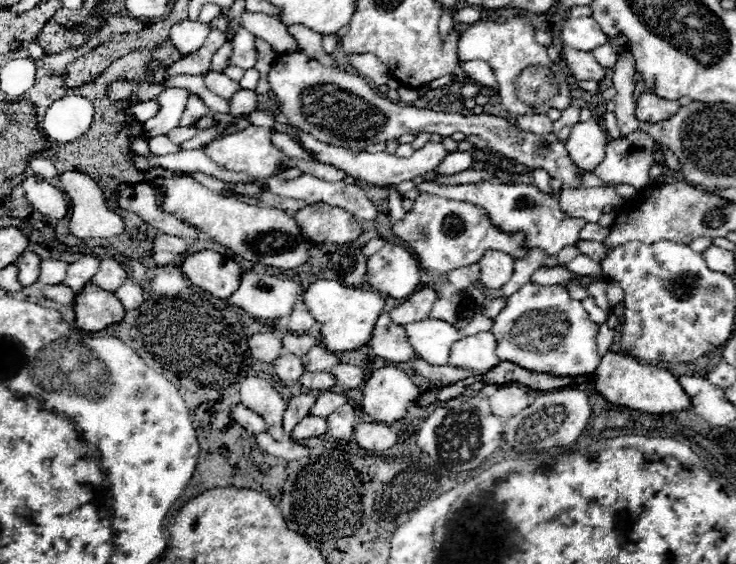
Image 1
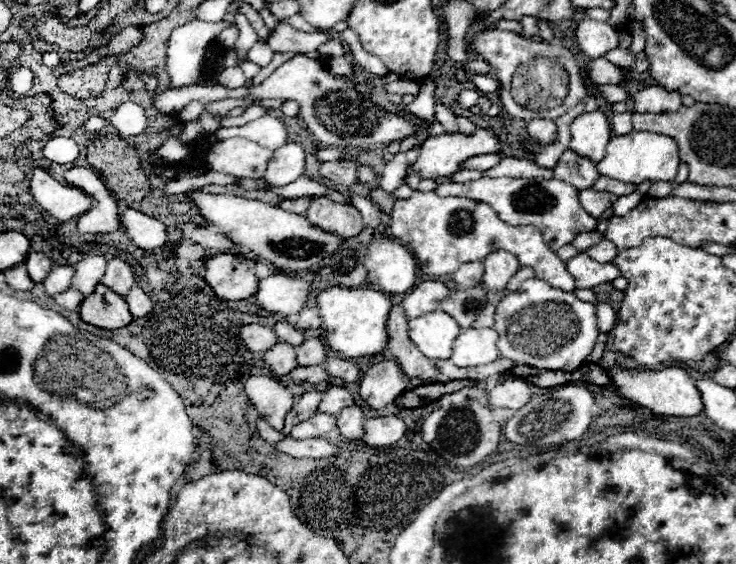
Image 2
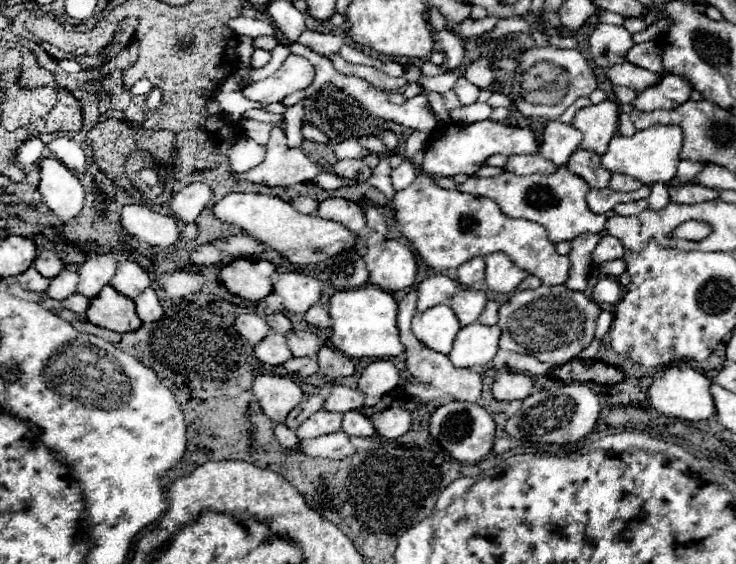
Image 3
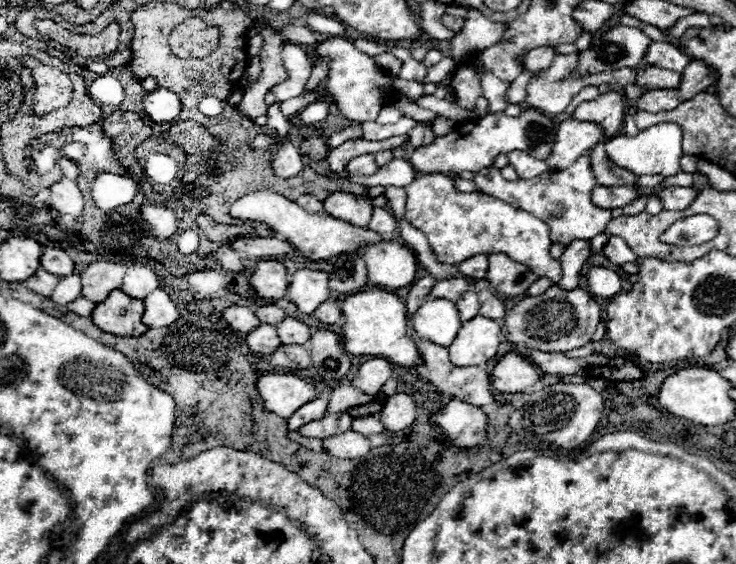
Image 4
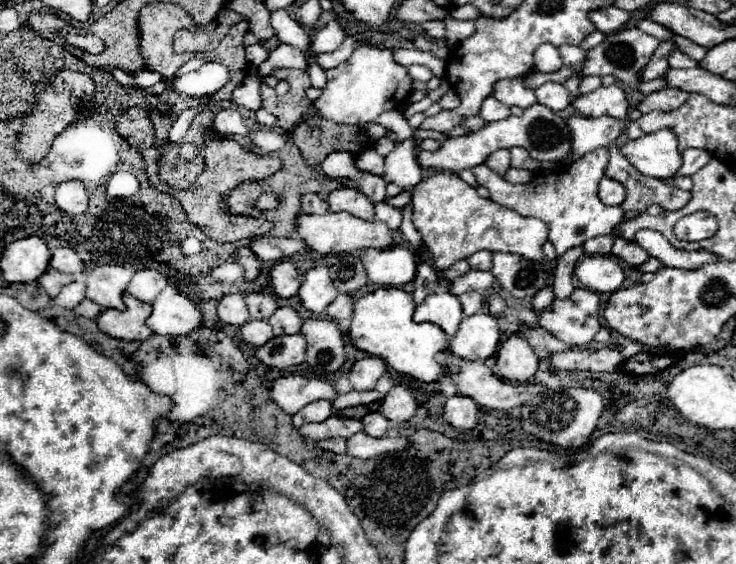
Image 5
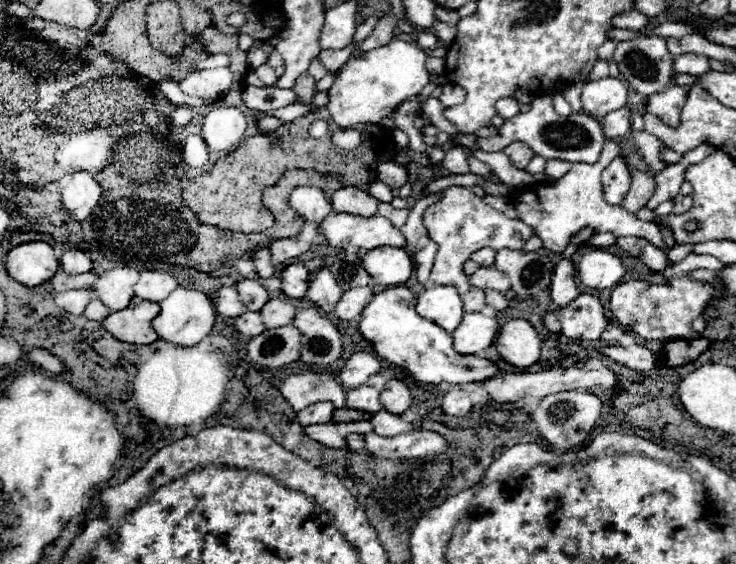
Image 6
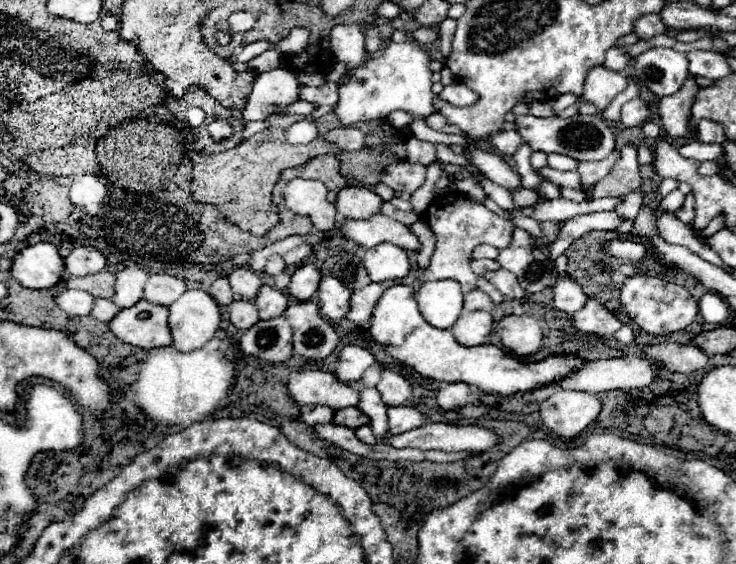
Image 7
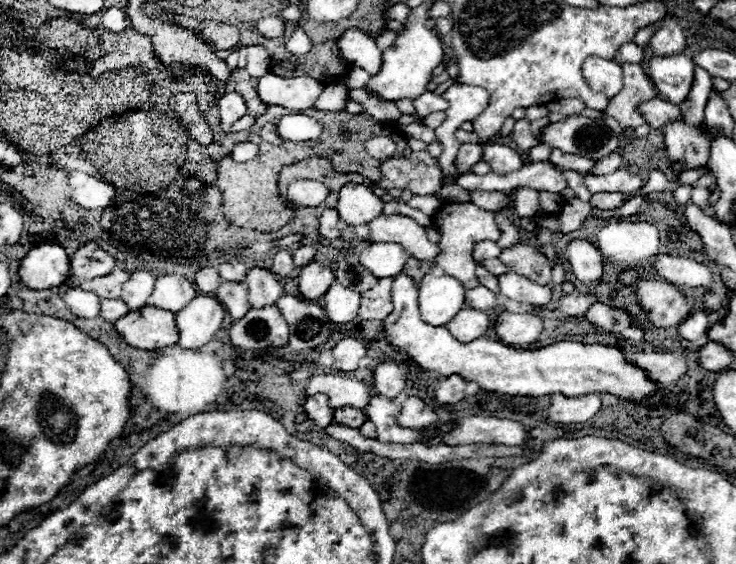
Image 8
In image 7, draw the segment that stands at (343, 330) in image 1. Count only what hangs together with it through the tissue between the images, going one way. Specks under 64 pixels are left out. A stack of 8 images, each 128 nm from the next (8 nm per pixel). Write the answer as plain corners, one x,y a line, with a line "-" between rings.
394,284
386,288
370,318
370,334
378,344
384,346
390,356
406,362
422,376
442,382
466,382
470,386
478,386
486,394
500,396
532,392
550,386
554,384
554,380
562,380
562,376
570,376
570,372
586,364
586,360
578,354
552,354
540,362
520,362
518,358
492,344
480,344
470,348
462,346
448,330
434,328
422,318
414,288
404,284

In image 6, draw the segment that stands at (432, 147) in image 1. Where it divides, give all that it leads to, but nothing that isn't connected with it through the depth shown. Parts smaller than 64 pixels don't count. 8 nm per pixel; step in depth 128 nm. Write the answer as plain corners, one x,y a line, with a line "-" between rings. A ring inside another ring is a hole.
538,96
532,100
532,108
524,114
516,114
508,120
504,120
504,124
498,128
500,134
498,136
490,136
490,138
478,138
476,140
476,148
484,150
484,152
498,152
504,146
508,146
514,140
526,142
536,156
542,156
546,160
550,158
558,158
558,160
568,160
568,162
588,162
594,164
600,158
600,152
604,148
606,136
602,132
602,126
598,120
594,120
588,114
570,114
570,116
560,116
556,114
554,106
552,106
552,98
550,96
-
454,146
450,152
446,152
444,164
442,164
450,174
466,174
468,172
468,162
466,162
466,148

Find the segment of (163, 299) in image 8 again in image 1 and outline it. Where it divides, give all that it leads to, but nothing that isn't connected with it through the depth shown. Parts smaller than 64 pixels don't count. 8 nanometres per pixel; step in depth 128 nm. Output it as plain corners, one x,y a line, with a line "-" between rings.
106,258
100,262
100,268
98,268
98,274
94,276
94,284
104,288
104,290
110,290
110,292
116,292
124,282
128,280
128,274
126,270
122,268
120,262
112,260
112,258

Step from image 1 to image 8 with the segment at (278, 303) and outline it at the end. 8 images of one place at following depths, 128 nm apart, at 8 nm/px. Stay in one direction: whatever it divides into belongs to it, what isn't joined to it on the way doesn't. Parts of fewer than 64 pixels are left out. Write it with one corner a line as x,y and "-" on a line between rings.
334,282
328,288
328,292
324,294
326,316
336,324
346,324
346,322
354,320
360,310
360,298
362,296
358,292

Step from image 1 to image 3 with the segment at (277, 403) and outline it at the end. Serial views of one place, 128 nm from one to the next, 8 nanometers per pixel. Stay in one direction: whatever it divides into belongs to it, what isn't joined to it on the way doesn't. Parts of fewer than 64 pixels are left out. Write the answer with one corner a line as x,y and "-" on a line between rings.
258,376
252,384
252,390
268,418
282,424
286,416
304,400
302,388
282,376

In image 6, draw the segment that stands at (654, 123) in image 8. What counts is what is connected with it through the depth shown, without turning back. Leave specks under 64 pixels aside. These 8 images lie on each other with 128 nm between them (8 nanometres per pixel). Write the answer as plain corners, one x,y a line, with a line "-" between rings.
628,106
610,112
610,114
604,118
602,128
604,128
604,134
606,134
608,138
624,136
624,134
628,132
628,128
630,128
630,110
628,110

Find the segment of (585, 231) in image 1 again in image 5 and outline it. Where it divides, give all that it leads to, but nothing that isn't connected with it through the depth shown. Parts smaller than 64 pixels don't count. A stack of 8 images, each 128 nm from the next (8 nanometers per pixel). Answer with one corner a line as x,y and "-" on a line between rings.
576,246
576,248
570,248
564,256
560,256
556,260
556,266
552,272
552,286
554,286
556,298
562,300
574,292
574,288
576,288
574,286
574,268
582,254
584,254
582,246

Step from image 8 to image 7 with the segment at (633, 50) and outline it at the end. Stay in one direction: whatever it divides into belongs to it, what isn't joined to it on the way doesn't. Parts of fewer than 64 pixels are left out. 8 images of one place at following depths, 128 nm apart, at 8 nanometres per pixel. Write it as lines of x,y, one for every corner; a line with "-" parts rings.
614,46
606,52
606,60
604,60
604,66
610,68
610,70
624,70
628,64
630,64
630,56
624,54
622,46

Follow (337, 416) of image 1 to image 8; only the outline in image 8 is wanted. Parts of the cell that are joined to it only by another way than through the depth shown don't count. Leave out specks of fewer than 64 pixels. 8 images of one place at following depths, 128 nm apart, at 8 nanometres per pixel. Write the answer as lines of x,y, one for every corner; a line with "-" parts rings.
410,396
402,404
402,412
398,416
398,424
404,428
424,428
438,420
440,420
438,414
434,410
430,410
418,396

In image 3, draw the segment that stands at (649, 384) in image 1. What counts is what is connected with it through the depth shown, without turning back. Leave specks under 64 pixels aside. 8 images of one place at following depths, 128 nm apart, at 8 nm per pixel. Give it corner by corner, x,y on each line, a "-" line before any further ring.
670,368
666,370
666,374
656,380
650,388
648,388
648,400
652,404
652,408
656,408
658,412
666,414
666,416
674,416
674,418
684,418
684,420
708,420
712,416
716,416
716,406
714,406
714,398
710,394
710,386
712,380
708,380
704,374
690,370
690,368

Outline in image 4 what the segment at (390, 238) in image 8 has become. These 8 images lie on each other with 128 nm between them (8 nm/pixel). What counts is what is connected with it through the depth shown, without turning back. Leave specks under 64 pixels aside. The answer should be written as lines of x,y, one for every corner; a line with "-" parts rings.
258,190
252,194
246,194
242,198
238,198
232,208
230,214
234,218
242,218
242,220
258,220
258,222
266,222
276,236
284,236
300,254
312,258
312,260
324,260
330,256
336,256
340,252
350,252
350,250
358,250
376,242
382,242
384,238
370,230
370,228
358,228
358,226
350,226
344,220
338,218
330,218
324,210
318,214
306,212
304,208
300,208
296,202
290,202
288,198
284,198
278,192
272,190

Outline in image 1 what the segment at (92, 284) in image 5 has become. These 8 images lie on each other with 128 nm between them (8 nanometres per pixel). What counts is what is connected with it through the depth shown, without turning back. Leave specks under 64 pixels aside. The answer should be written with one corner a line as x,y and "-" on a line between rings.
84,256
82,260
78,262
72,262
68,272
66,272
66,278
64,278
64,284
68,288
72,288
72,292
82,292
82,288
96,276
98,272
98,264
100,260
94,258
94,256

